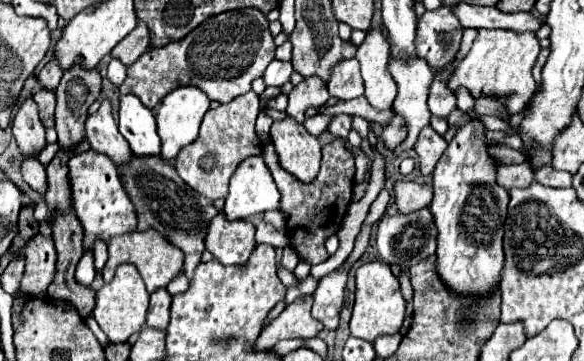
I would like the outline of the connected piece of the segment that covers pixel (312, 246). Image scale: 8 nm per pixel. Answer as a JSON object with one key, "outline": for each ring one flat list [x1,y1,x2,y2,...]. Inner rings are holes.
{"outline":[[335,137,331,143,323,145,323,159,321,159,321,171,311,183,303,183,291,173,287,173,279,157,273,149,273,145,263,147,263,159,279,187,281,201,279,201,279,211,287,219,287,229,289,229,289,245,291,249,299,255,299,259,307,261,309,265,317,265,329,259,329,253,325,249,327,237,335,235,339,231,339,225,347,213,347,207,353,199,353,179,355,179,355,155,347,149,345,139]]}

